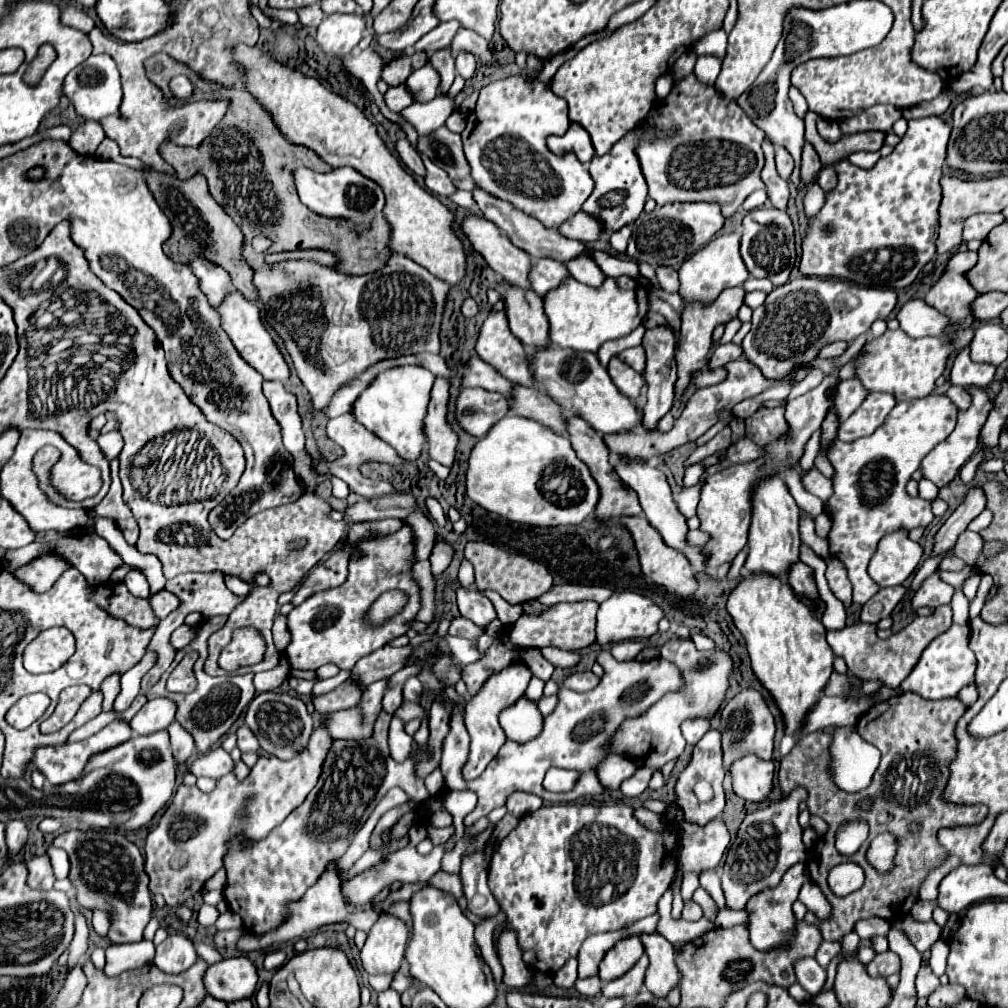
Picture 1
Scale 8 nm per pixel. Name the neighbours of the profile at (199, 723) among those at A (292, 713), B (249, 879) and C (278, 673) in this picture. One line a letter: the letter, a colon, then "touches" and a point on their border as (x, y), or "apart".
A: touches (250, 702)
B: apart
C: touches (253, 684)

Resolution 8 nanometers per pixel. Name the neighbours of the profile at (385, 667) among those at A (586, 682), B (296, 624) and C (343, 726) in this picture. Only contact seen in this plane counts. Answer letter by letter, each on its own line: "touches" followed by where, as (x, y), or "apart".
A: apart
B: touches (368, 654)
C: touches (374, 682)

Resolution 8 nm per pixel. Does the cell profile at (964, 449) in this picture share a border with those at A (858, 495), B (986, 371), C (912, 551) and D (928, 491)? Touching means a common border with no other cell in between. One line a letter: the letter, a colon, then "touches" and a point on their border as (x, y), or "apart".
A: touches (940, 440)
B: touches (976, 386)
C: apart
D: touches (931, 482)

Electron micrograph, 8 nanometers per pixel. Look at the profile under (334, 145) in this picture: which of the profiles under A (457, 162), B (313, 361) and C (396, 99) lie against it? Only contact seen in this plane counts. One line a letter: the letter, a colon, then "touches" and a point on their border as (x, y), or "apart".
A: apart
B: touches (422, 266)
C: apart

